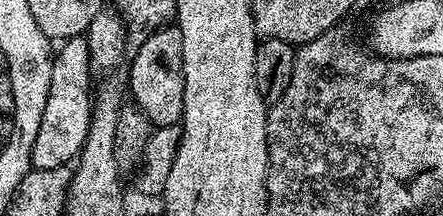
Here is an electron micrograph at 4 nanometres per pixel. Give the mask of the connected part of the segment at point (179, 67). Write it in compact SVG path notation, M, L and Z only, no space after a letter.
M176 26L158 28L144 37L129 64L127 92L149 123L167 128L180 125L183 114L183 34Z

